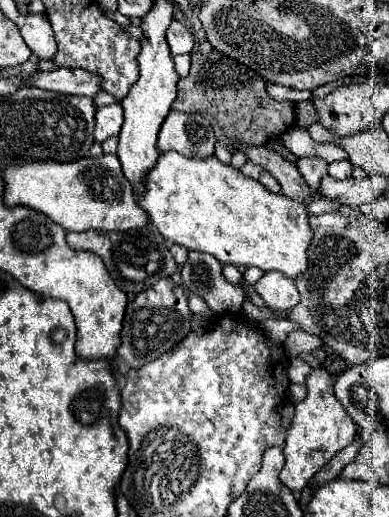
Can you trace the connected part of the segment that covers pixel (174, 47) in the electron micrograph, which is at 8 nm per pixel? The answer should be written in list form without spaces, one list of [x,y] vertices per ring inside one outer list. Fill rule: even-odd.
[[[172,20],[170,26],[168,26],[168,32],[166,32],[166,40],[168,40],[168,46],[170,46],[170,52],[176,56],[176,54],[190,54],[192,48],[194,48],[194,36],[190,34],[190,30],[178,22],[178,20]]]

